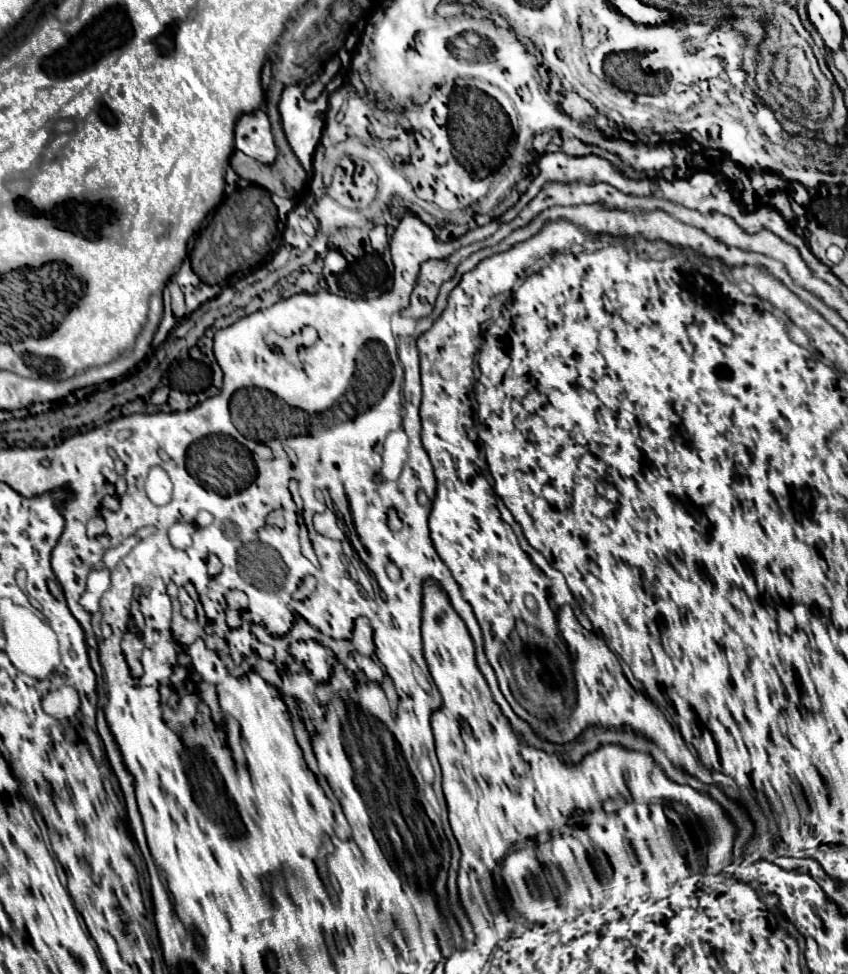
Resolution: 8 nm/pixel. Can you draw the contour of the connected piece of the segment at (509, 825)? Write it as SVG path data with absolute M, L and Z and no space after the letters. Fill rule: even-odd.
M425 583L423 587L423 627L421 629L423 629L423 655L427 661L429 673L433 677L433 683L437 685L441 699L443 699L441 707L431 713L431 729L435 737L437 759L439 759L441 773L443 773L443 793L445 793L447 807L449 807L449 823L451 823L453 835L461 849L457 887L459 887L459 899L461 899L465 913L467 913L467 895L471 891L481 889L483 885L487 885L487 889L493 891L493 867L503 861L503 857L507 855L507 851L513 847L515 841L527 835L535 837L545 829L564 826L576 810L584 812L601 810L601 805L607 799L607 795L623 794L625 797L633 797L645 803L681 801L697 815L697 819L707 829L709 863L705 871L721 873L725 867L731 865L737 827L725 815L723 807L711 795L699 793L691 789L689 785L679 785L671 781L649 753L631 751L617 744L604 744L597 751L585 756L581 762L573 764L527 745L521 739L521 735L517 735L511 729L509 719L503 715L501 707L495 703L483 673L477 669L473 639L463 619L451 607L447 595L443 595L443 591L435 587L435 583Z

